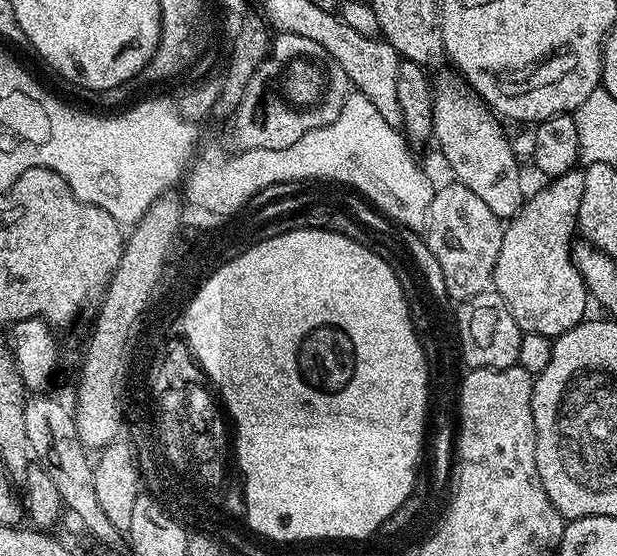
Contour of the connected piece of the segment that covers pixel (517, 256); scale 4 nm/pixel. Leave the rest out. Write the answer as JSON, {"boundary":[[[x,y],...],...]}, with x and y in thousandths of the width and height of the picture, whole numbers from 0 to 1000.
{"boundary":[[[932,300],[883,331],[874,347],[861,354],[857,349],[840,385],[818,399],[797,520],[817,538],[848,599],[896,610],[938,585],[951,568],[950,513],[924,457],[937,412],[940,358],[947,358],[947,309]]]}

